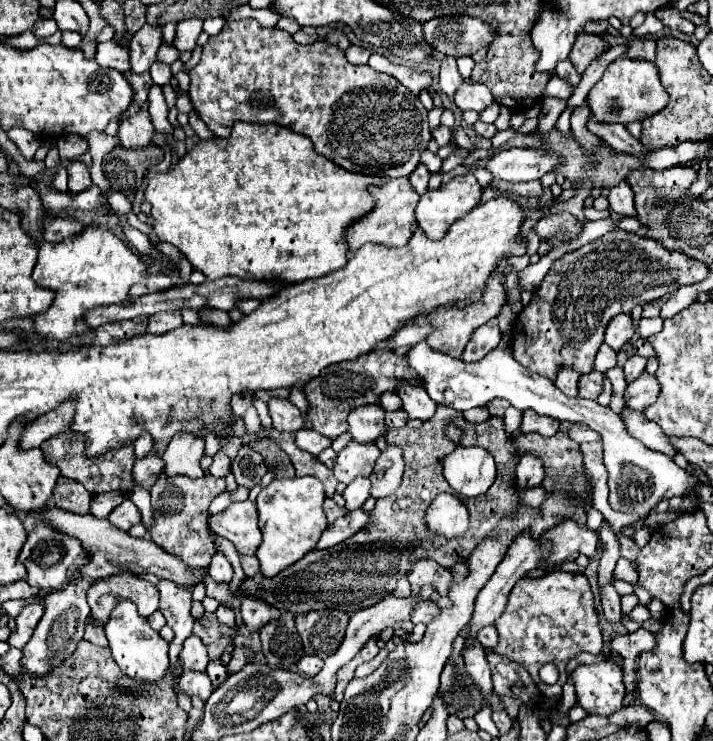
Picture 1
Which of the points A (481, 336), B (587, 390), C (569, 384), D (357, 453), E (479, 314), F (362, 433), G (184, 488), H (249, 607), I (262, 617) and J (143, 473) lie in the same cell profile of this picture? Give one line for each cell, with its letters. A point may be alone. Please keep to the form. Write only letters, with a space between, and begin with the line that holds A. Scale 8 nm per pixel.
A
B
C
D
E
F
G
H I
J

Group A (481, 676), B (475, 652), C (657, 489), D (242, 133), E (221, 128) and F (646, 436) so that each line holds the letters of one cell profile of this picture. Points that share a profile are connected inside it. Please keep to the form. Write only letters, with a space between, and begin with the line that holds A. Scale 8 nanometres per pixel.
A B
C
D
E
F

